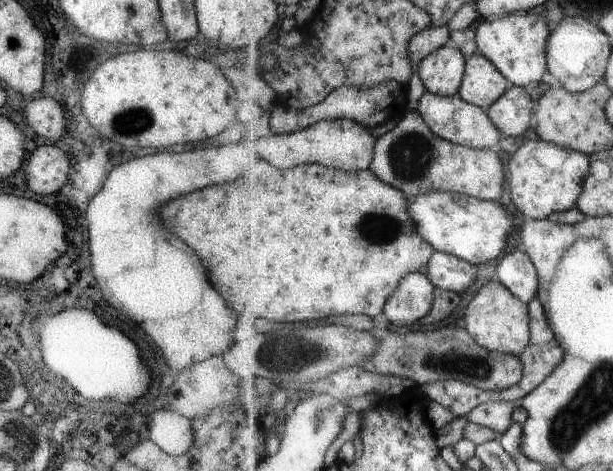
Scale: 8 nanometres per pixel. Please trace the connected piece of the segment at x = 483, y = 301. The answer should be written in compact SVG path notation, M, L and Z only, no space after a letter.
M503 282L486 283L467 308L465 321L472 336L487 349L502 354L522 355L532 340L532 317L530 305L525 303Z

